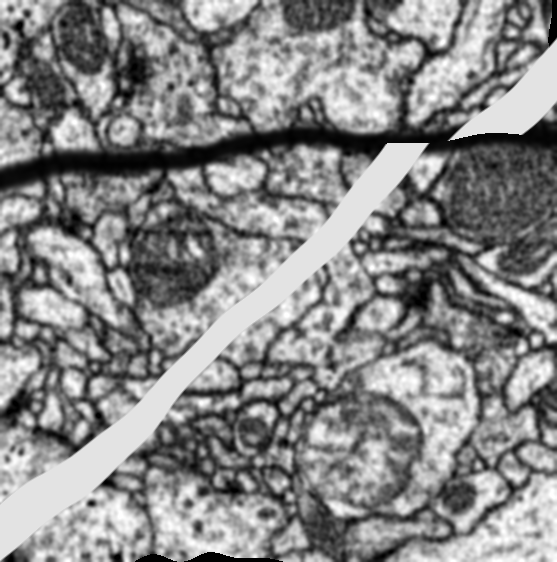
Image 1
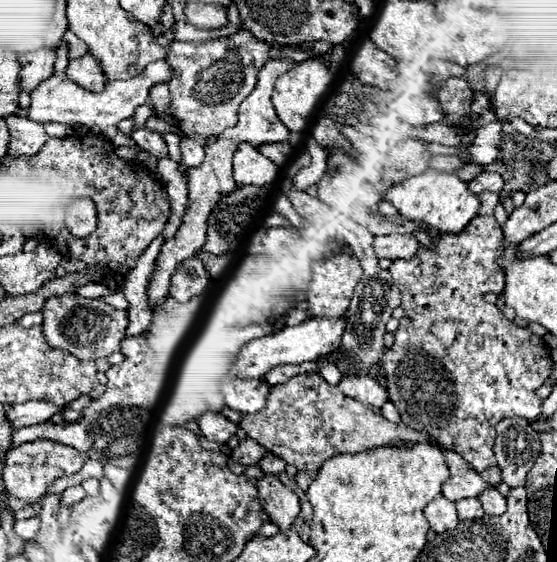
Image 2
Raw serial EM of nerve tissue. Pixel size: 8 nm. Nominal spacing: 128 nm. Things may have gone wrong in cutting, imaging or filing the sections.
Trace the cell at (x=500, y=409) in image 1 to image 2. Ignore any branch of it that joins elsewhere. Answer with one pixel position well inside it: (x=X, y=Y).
(x=458, y=365)

